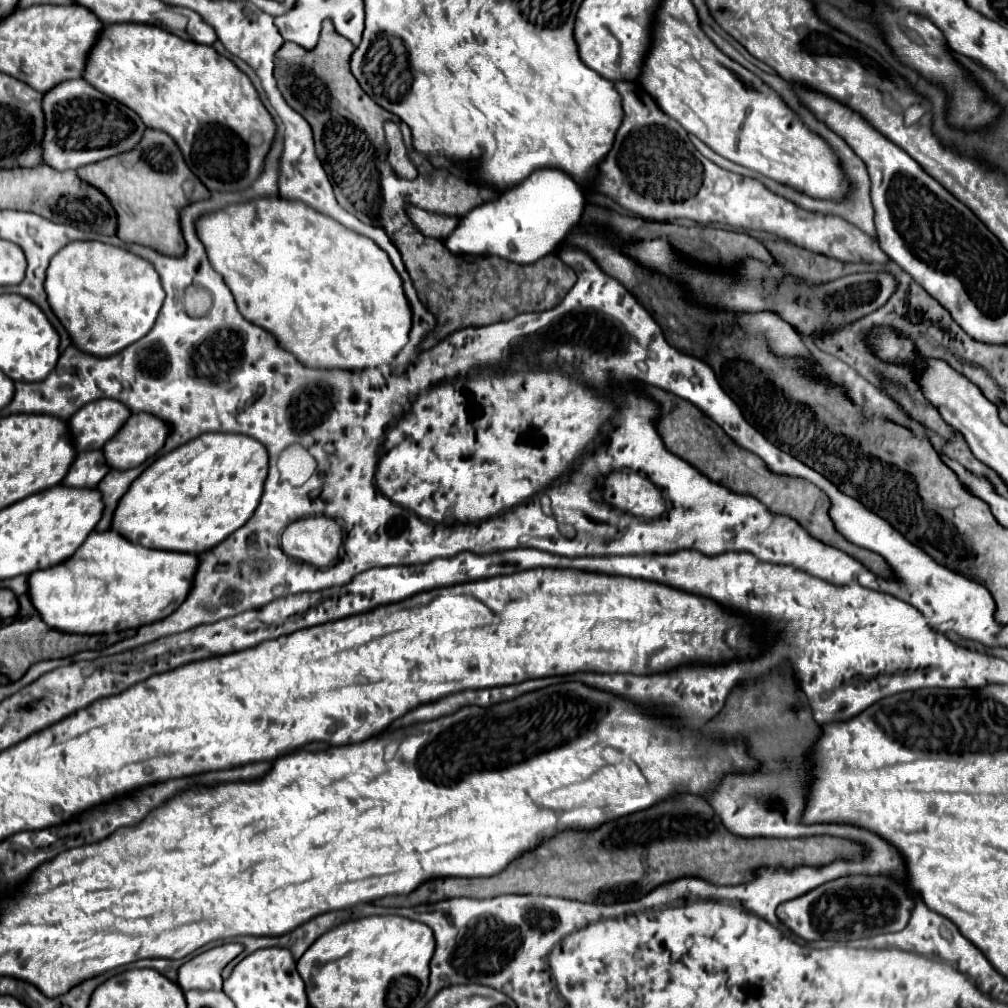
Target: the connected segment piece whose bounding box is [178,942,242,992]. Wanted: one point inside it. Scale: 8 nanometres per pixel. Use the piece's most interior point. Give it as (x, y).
(204, 972)

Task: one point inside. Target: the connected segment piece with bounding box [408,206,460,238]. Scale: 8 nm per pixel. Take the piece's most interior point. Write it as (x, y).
(437, 225)

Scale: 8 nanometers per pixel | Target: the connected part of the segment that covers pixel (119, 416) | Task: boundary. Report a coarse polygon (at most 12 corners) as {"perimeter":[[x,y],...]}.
{"perimeter":[[108,398],[68,422],[76,450],[100,450],[132,412]]}

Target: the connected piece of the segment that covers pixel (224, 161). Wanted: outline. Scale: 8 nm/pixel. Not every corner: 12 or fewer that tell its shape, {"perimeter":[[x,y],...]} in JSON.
{"perimeter":[[104,26],[82,78],[170,134],[208,190],[260,176],[274,120],[212,46]]}

